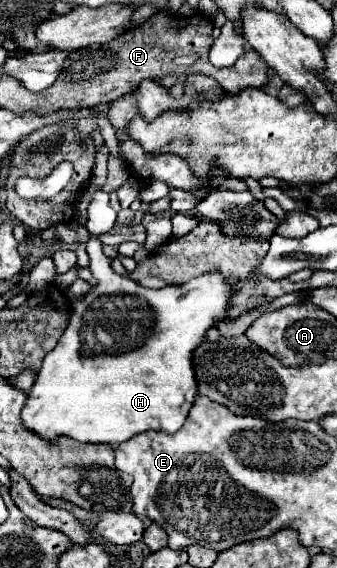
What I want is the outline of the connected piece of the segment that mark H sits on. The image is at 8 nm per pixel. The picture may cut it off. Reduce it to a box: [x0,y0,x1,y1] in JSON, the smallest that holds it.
[22,183,232,445]

